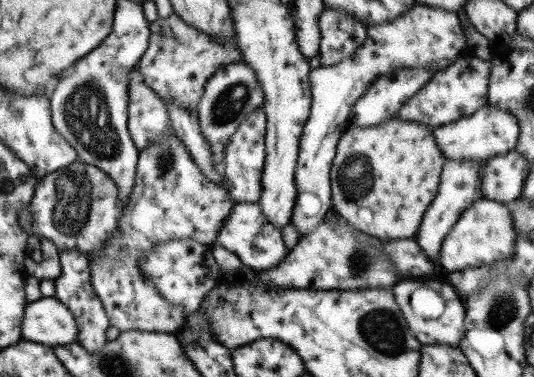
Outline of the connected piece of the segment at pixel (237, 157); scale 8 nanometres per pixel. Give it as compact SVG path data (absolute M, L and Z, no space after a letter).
M256 108L236 129L224 148L224 188L235 203L258 203L262 196L262 174L265 164L265 134L267 116L263 108Z

